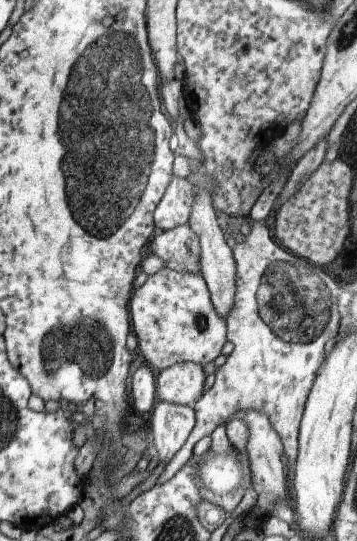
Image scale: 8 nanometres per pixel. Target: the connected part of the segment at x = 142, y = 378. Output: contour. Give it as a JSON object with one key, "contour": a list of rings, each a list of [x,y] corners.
{"contour":[[[144,363],[132,374],[130,386],[132,386],[132,400],[134,400],[133,411],[148,417],[158,402],[156,373]]]}

